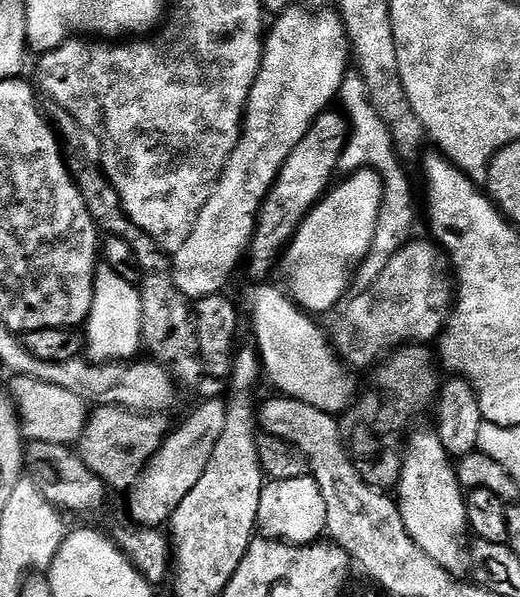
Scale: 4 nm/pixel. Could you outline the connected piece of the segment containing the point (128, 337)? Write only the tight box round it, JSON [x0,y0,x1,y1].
[85,264,144,363]

